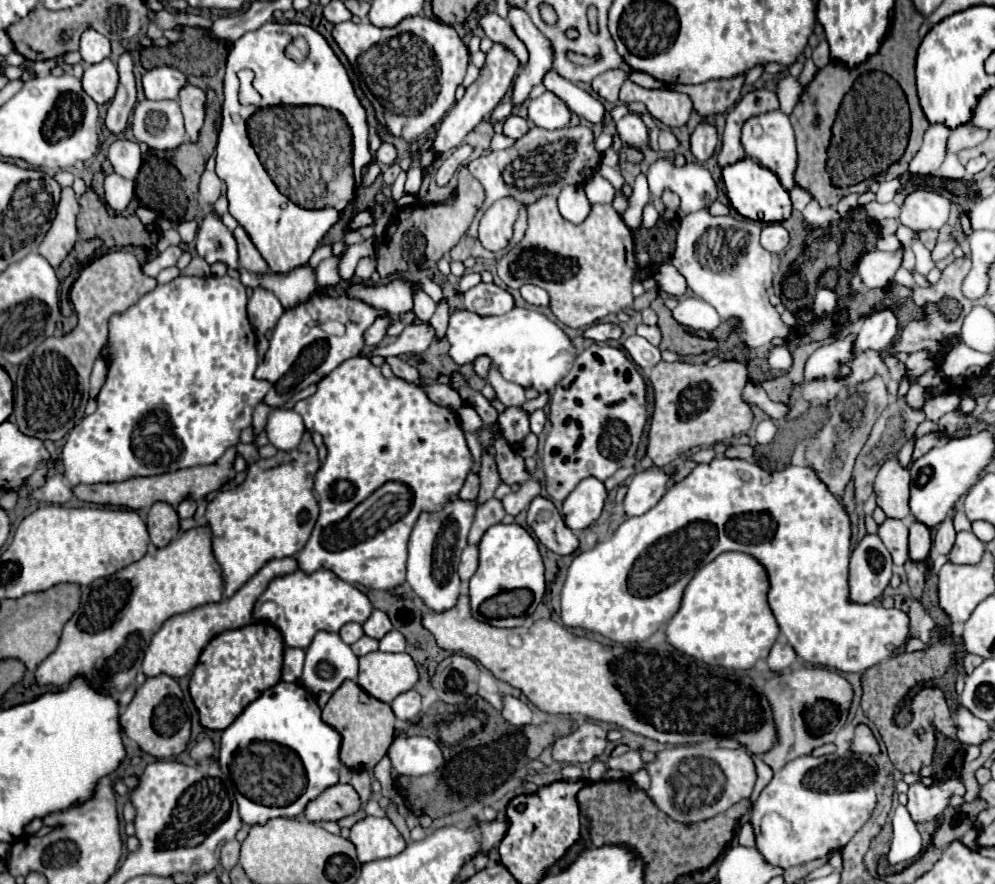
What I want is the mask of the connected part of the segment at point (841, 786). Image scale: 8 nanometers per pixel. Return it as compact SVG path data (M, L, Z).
M836 752L818 758L800 756L788 762L782 770L774 774L772 782L762 790L760 798L752 806L750 822L756 832L758 852L772 866L792 868L822 858L848 844L850 838L864 826L864 822L872 816L872 810L876 808L878 792L874 784L874 770L876 770L876 762L872 756L852 754L852 752L844 756L838 756Z

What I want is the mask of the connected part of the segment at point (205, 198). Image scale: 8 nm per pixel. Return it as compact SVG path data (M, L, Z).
M214 155L208 159L205 169L200 180L200 206L212 206L222 192L222 180L214 172Z

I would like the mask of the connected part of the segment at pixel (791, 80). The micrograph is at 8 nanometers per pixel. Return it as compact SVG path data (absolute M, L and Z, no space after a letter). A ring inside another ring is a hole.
M786 76L778 82L776 92L778 92L778 100L780 100L780 110L784 114L790 114L802 94L802 86L798 84L796 76Z

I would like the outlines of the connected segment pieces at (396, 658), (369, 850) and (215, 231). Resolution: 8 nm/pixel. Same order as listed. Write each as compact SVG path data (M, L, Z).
M376 650L360 656L360 688L386 704L390 704L398 694L412 690L416 682L418 670L406 652L386 654Z
M366 816L364 820L358 820L350 828L350 842L356 846L358 860L362 864L396 856L406 846L388 816Z
M210 212L204 216L196 236L196 252L208 262L226 262L228 268L238 268L236 240L222 220Z

